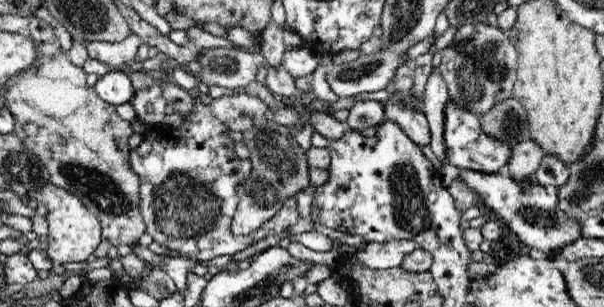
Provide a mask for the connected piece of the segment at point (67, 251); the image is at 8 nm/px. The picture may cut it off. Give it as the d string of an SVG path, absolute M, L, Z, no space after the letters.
M50 182L32 192L32 196L37 198L38 202L43 202L48 209L46 216L49 231L46 251L49 260L61 265L67 262L82 262L90 258L103 239L101 222L93 212L90 212L82 199Z

